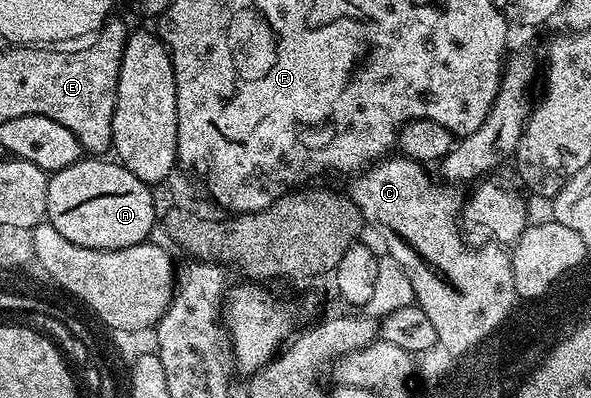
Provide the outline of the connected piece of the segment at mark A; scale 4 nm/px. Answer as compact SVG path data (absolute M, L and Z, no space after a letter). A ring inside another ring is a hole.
M81 159L70 167L51 174L48 178L48 215L47 224L62 235L62 239L70 239L78 247L87 249L125 249L135 245L143 245L149 240L152 228L158 225L158 209L152 198L153 190L138 175L130 175L126 167L109 159Z

